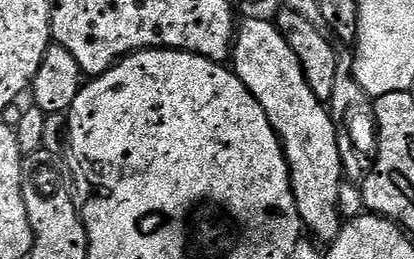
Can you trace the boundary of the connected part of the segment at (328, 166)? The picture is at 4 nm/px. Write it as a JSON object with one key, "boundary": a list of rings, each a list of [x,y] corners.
{"boundary":[[[271,19],[268,20],[248,20],[239,25],[238,31],[234,37],[234,47],[230,57],[231,67],[236,73],[236,77],[244,83],[246,90],[250,94],[254,94],[254,98],[262,106],[262,110],[266,110],[266,118],[270,118],[272,128],[279,136],[281,144],[284,146],[284,156],[288,159],[288,173],[292,179],[292,193],[296,199],[296,205],[298,206],[298,214],[300,215],[300,223],[305,229],[308,228],[313,232],[311,235],[315,237],[317,241],[325,240],[325,242],[331,242],[335,240],[339,235],[342,227],[342,211],[341,211],[341,196],[343,190],[346,187],[346,177],[344,175],[344,163],[342,162],[342,154],[340,153],[340,147],[338,146],[338,138],[336,137],[336,121],[329,109],[326,107],[325,101],[318,99],[314,94],[312,87],[308,85],[308,79],[306,74],[302,70],[302,66],[298,62],[298,54],[294,54],[294,50],[290,50],[290,42],[286,42],[286,38],[280,33],[279,28]]]}

